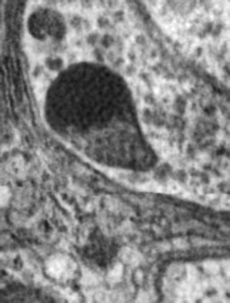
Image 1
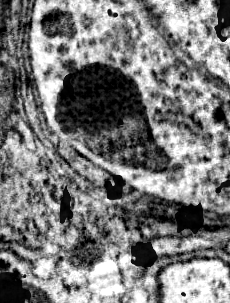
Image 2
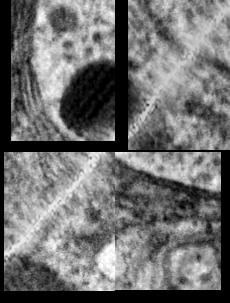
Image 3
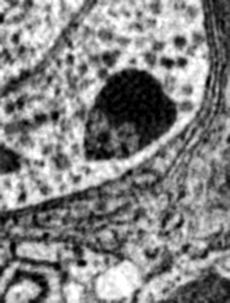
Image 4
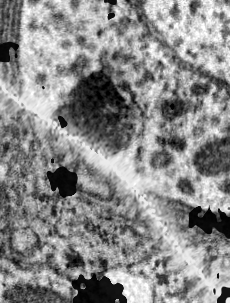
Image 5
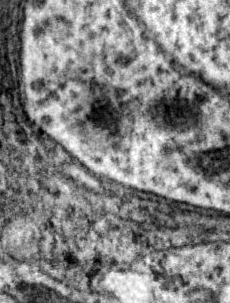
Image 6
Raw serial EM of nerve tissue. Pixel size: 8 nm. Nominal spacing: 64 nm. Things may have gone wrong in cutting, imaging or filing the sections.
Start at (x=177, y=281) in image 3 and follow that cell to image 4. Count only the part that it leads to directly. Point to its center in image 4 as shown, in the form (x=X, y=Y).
(x=23, y=291)

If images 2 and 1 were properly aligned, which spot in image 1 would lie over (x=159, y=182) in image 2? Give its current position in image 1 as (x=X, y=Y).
(x=147, y=182)

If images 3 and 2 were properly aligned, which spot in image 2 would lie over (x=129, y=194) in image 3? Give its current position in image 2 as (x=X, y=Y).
(x=133, y=214)

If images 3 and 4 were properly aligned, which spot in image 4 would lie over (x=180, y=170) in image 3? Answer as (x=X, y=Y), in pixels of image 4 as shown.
(x=44, y=190)

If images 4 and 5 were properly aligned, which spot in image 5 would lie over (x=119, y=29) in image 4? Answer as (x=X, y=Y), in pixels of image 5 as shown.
(x=110, y=26)

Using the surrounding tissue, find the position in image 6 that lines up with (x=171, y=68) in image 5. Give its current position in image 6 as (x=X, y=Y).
(x=171, y=72)

